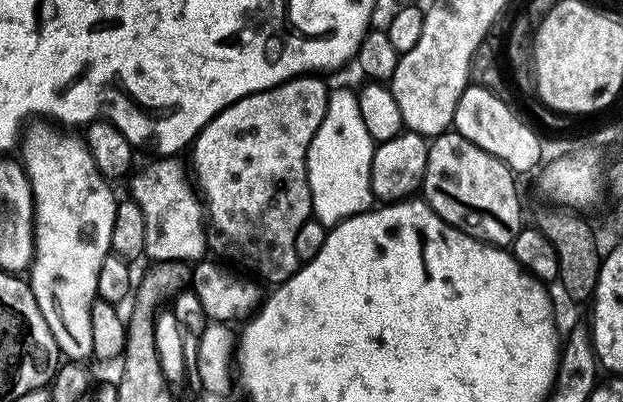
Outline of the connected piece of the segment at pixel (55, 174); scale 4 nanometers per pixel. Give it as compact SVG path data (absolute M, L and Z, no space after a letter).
M32 123L23 130L18 142L18 157L32 184L36 212L36 250L32 256L32 268L27 270L26 280L32 286L38 311L42 311L42 319L46 319L46 324L50 326L50 335L54 335L54 343L58 343L61 356L70 361L87 362L92 357L94 347L90 311L98 300L98 271L102 267L102 259L112 253L118 197L112 194L113 186L108 178L100 174L98 167L94 167L94 159L87 144L81 138L79 141L72 133L75 132L65 131L52 123Z

